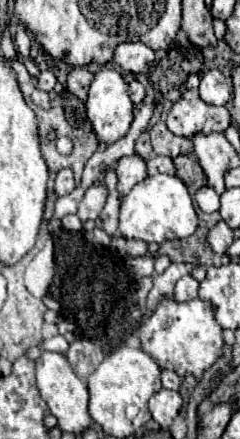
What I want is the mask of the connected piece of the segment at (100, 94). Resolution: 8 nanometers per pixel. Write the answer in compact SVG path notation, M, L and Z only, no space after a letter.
M110 66L100 68L94 74L90 94L88 94L88 100L86 100L86 114L88 114L88 120L92 122L92 128L96 132L100 146L110 146L110 144L114 144L116 140L120 140L128 134L130 124L134 120L132 108L134 106L132 106L132 100L128 96L128 84L124 82L124 78Z

